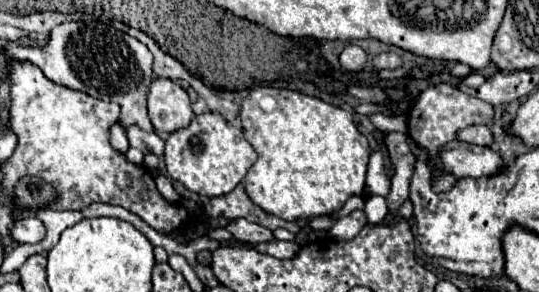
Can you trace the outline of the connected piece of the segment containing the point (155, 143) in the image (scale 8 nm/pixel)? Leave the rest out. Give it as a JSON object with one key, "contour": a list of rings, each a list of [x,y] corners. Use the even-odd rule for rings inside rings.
{"contour":[[[131,126],[127,128],[127,136],[129,136],[129,144],[139,148],[143,154],[149,154],[149,152],[157,156],[163,154],[163,140],[155,132],[143,132],[137,126]]]}

